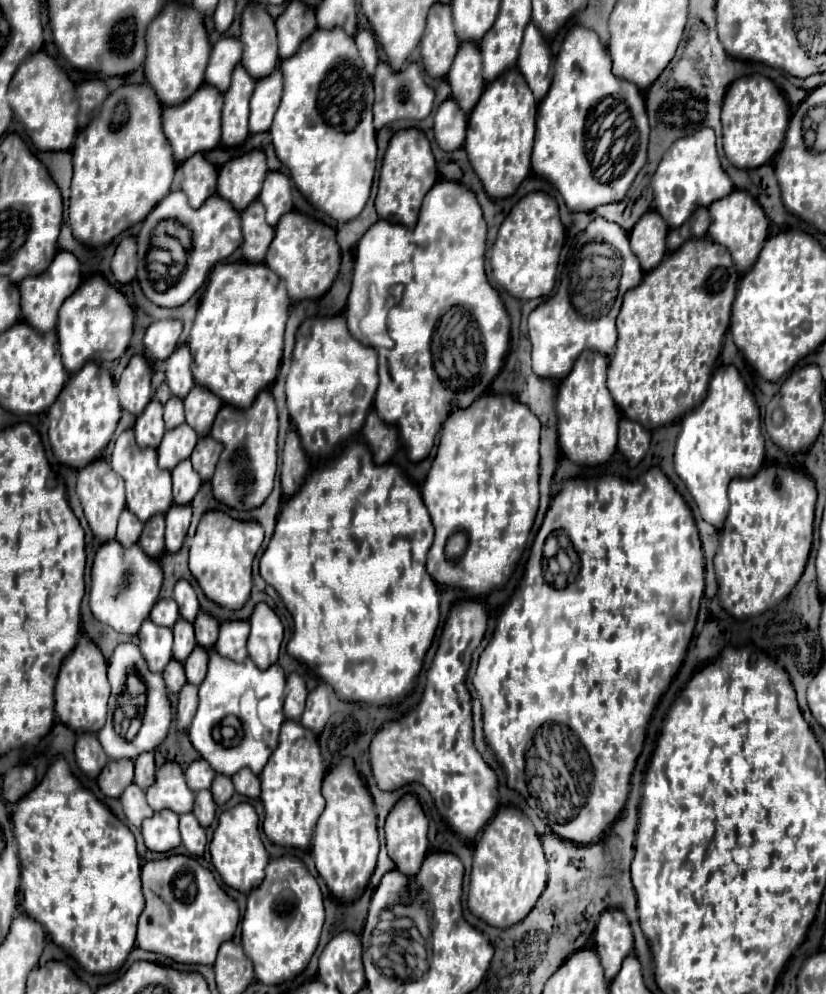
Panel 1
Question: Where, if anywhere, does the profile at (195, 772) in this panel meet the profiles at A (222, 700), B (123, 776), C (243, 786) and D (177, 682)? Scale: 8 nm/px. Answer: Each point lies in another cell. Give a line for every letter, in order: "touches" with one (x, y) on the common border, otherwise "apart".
A: touches (208, 763)
B: apart
C: apart
D: apart

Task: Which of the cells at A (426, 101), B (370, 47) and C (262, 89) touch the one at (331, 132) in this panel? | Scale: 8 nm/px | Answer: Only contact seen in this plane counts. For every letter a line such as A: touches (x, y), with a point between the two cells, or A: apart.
A: touches (372, 104)
B: touches (359, 58)
C: touches (279, 99)

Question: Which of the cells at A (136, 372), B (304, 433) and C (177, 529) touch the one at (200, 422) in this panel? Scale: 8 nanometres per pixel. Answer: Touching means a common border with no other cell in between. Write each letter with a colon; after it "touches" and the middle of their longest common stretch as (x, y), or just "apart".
A: apart
B: apart
C: apart

